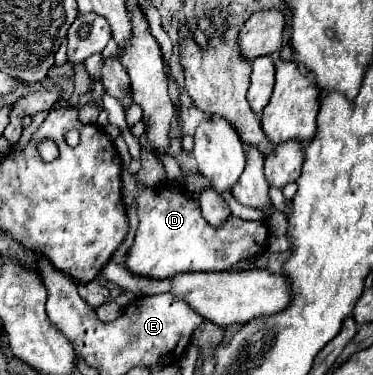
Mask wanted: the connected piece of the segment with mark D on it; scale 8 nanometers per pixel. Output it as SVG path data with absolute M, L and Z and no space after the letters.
M117 136L115 146L123 160L123 198L125 204L133 204L137 200L139 206L139 228L135 242L127 256L127 268L141 276L151 278L173 278L181 272L215 272L229 270L243 258L263 254L267 248L267 226L263 222L249 222L235 216L229 216L221 228L213 228L201 216L199 202L183 194L183 188L171 190L169 186L157 188L141 188L135 180L135 174L127 172L131 154L123 136Z

